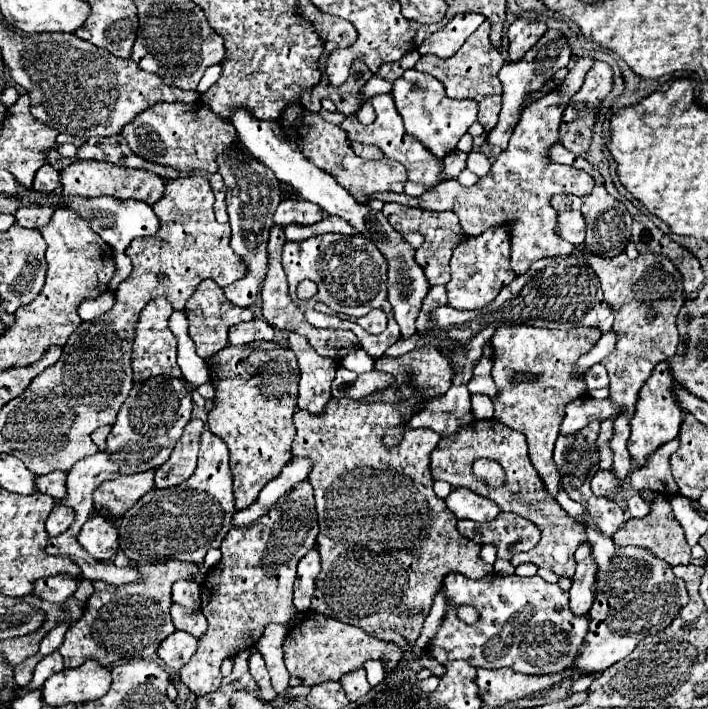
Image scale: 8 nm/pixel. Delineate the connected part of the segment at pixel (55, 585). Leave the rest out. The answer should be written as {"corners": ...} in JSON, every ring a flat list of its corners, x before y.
{"corners":[[68,574,42,578,34,586,34,594,42,600,48,600,48,602,64,602,66,598,70,598,76,592,80,579,81,576,74,579]]}

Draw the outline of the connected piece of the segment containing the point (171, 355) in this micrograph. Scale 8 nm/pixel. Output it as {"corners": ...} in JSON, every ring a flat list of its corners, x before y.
{"corners":[[156,298,144,306,144,310,138,316,136,322,136,334,134,334,134,346,132,346,132,372,134,372,134,382,142,382,150,376,158,374,172,374,180,378,180,368,176,362,176,338,172,330,168,328,168,320,172,316,172,304,166,298]]}

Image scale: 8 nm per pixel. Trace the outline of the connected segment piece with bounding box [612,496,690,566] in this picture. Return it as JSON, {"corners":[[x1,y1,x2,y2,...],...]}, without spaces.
{"corners":[[656,496,656,502,652,504,652,512,648,514,648,518,632,518,628,520,614,536,614,544,616,548,624,548,624,546,640,546,650,550,654,556,658,556,660,560,668,562,670,566,678,566,678,564,688,564,690,562,690,546,684,538,684,530,678,524,678,520,674,518,672,506,664,496]]}

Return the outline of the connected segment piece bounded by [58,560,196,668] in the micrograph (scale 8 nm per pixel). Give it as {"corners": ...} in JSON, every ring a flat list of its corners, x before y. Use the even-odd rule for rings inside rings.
{"corners":[[170,560,164,564,136,564,144,574,136,586,112,586,106,582,94,582,94,594,90,596,82,618,66,632,64,644,58,652,64,658,66,668,78,668,86,660,96,660,104,668,128,658,150,658,160,642,176,628,170,618,170,588,176,580,190,580,196,572,196,564]]}

